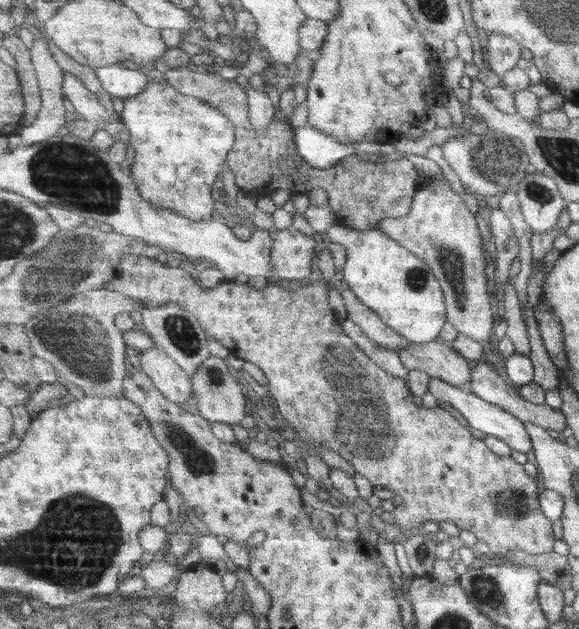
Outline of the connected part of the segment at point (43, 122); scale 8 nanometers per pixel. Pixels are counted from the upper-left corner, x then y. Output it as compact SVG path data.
M36 39L30 52L38 75L38 82L42 89L42 110L39 112L36 122L33 122L28 126L23 126L20 129L20 132L18 133L18 143L35 145L36 143L46 142L52 137L63 134L68 112L67 109L65 109L65 105L63 105L63 82L65 71L59 65L56 57L51 53L47 41L45 41L45 39Z

